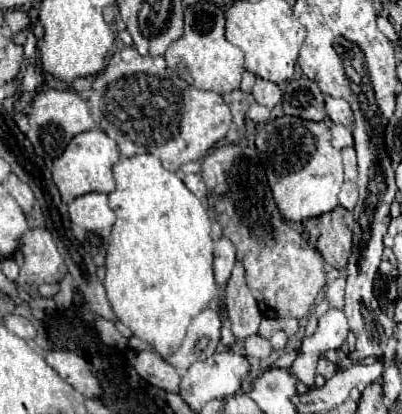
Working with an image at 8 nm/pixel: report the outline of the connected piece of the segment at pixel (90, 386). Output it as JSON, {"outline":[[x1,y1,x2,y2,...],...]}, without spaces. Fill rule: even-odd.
{"outline":[[51,350,45,356,47,364,65,380,69,382,77,392,81,392,87,398,97,398,101,392,101,386,97,378,93,376,89,362,75,352,67,350]]}

